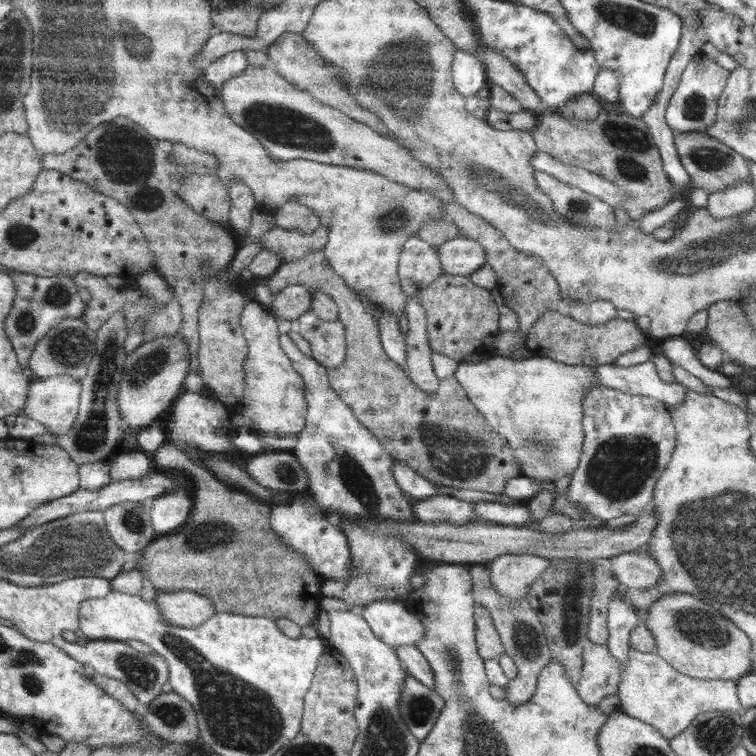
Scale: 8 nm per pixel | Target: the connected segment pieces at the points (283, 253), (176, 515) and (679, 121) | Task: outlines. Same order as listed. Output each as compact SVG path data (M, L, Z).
M320 226L313 234L301 234L277 227L260 236L262 248L275 253L282 262L301 260L308 252L322 250L328 240L329 226Z
M176 491L155 497L150 506L150 520L158 537L169 535L191 514L193 499L185 492Z
M702 52L694 54L682 76L678 87L668 101L665 119L671 129L680 132L700 131L716 121L716 105L722 89L728 82L730 71L722 68L714 60L708 59Z

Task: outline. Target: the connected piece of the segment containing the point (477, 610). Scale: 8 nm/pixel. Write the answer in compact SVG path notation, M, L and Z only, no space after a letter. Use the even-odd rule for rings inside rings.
M475 605L473 614L476 625L475 640L479 655L484 660L497 659L504 653L504 648L490 611L482 605Z

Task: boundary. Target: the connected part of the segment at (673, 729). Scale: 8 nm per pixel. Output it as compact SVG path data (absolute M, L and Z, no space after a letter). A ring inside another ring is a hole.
M630 647L620 685L621 707L631 718L654 726L669 742L704 712L740 712L735 684L734 681L690 678L675 670L658 653L643 653Z

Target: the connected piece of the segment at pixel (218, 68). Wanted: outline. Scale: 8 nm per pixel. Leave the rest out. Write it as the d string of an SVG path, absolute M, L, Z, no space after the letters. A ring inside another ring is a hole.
M233 50L214 59L204 69L204 78L212 86L220 88L228 79L238 76L248 68L250 65L243 51Z

